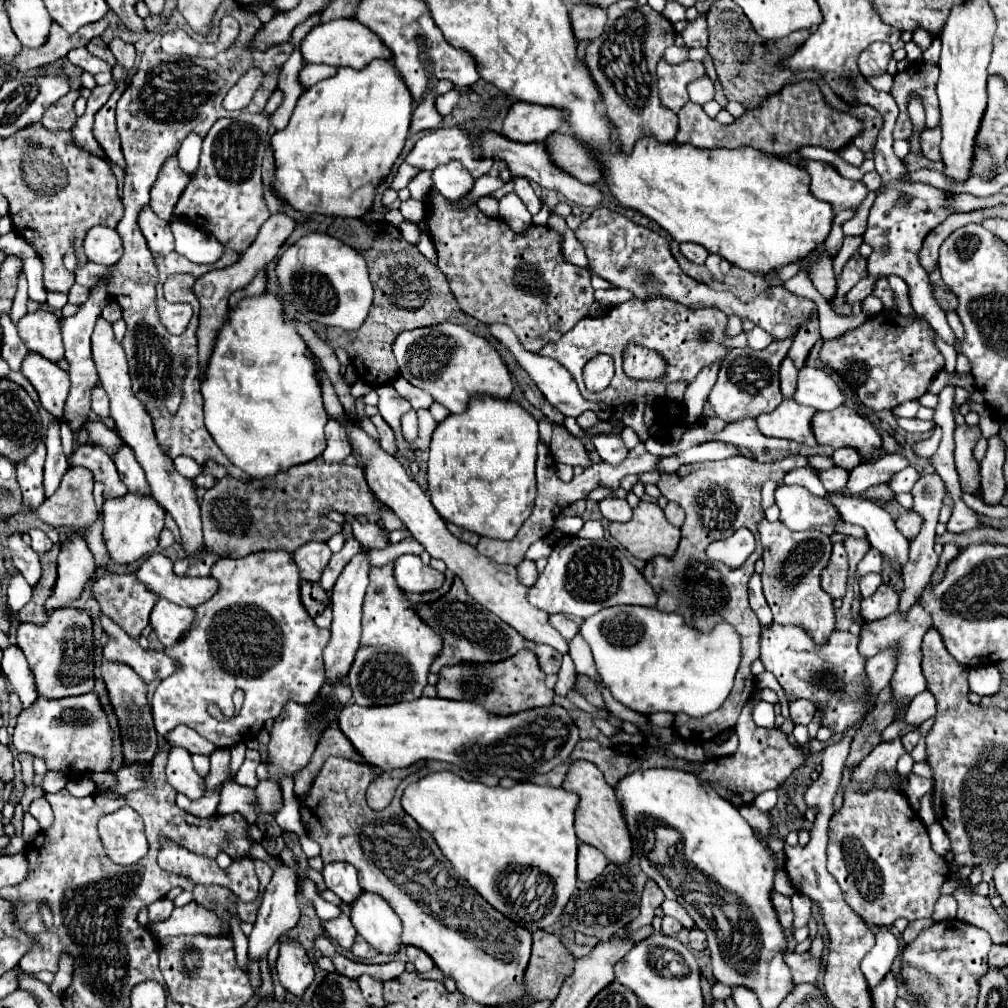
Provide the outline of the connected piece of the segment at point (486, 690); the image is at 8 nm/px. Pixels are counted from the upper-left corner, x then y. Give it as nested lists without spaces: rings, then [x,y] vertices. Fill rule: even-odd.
[[[520,650],[500,662],[460,662],[444,666],[436,682],[436,694],[448,700],[474,702],[492,714],[518,714],[552,704],[554,690],[546,688],[544,678],[546,674],[538,664],[538,656],[530,650]]]

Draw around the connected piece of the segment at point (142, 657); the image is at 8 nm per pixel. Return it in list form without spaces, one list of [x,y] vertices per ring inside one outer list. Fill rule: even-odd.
[[[102,616],[102,626],[110,634],[108,644],[104,646],[104,658],[110,662],[128,664],[146,684],[152,680],[164,680],[176,670],[176,664],[164,652],[144,650],[108,616]]]

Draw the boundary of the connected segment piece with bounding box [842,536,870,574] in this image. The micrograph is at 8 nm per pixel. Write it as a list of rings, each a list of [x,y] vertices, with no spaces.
[[[846,536],[844,538],[844,548],[848,552],[848,562],[850,562],[850,574],[856,572],[856,564],[860,562],[860,556],[864,556],[870,548],[866,538],[854,538],[854,536]]]

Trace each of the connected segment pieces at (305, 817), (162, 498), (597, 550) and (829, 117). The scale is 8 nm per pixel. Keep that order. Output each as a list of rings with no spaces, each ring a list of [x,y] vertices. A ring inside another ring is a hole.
[[[330,756],[320,772],[316,774],[310,790],[306,796],[298,796],[300,802],[300,818],[304,832],[310,840],[320,844],[320,858],[324,862],[350,862],[358,870],[358,880],[362,890],[382,894],[384,900],[392,906],[392,910],[402,920],[402,942],[422,948],[428,952],[428,956],[434,960],[434,964],[450,976],[458,990],[472,998],[478,1004],[486,1006],[506,1006],[514,1000],[520,1000],[524,996],[522,976],[530,960],[530,948],[532,948],[532,934],[526,928],[516,926],[512,920],[502,916],[498,910],[492,910],[472,886],[468,886],[466,880],[460,880],[460,876],[454,872],[452,864],[442,856],[440,848],[432,840],[432,836],[402,810],[400,796],[406,784],[422,778],[428,772],[442,772],[452,770],[462,778],[470,778],[470,774],[458,766],[446,764],[446,762],[430,762],[430,768],[424,768],[418,774],[408,776],[396,790],[394,800],[388,804],[388,808],[380,812],[368,812],[366,804],[366,788],[376,778],[376,766],[366,762],[354,762],[340,756]]]
[[[102,316],[96,320],[94,332],[92,332],[92,358],[94,364],[98,368],[98,376],[104,382],[104,390],[110,396],[110,416],[116,422],[118,434],[122,438],[122,442],[128,442],[128,446],[132,446],[136,458],[140,458],[140,464],[144,466],[146,472],[146,480],[150,484],[150,490],[154,494],[154,498],[164,506],[166,512],[172,514],[172,518],[176,520],[178,528],[180,528],[180,536],[182,536],[182,550],[190,556],[196,554],[198,550],[204,548],[204,540],[202,540],[202,522],[200,522],[200,504],[196,500],[196,486],[184,478],[182,474],[176,472],[172,458],[168,458],[154,436],[154,428],[152,428],[152,420],[148,416],[148,412],[144,410],[144,406],[140,404],[140,400],[136,400],[136,396],[130,390],[130,376],[128,376],[128,364],[126,364],[126,356],[124,350],[120,346],[120,342],[116,342],[114,332],[112,332],[112,324],[106,322]]]
[[[562,536],[554,544],[554,550],[548,558],[548,566],[546,566],[544,574],[530,588],[528,600],[534,608],[544,610],[548,614],[564,612],[564,614],[570,614],[570,616],[576,616],[576,618],[588,618],[588,616],[592,616],[592,614],[596,614],[596,612],[600,612],[608,606],[616,606],[616,604],[654,606],[656,604],[656,594],[644,582],[638,568],[618,548],[612,548],[608,540],[604,540],[604,538],[602,540],[586,540],[586,538],[578,538],[578,536]]]
[[[796,82],[792,86],[786,86],[780,94],[774,94],[772,98],[768,98],[764,106],[756,110],[748,110],[742,118],[738,118],[730,126],[724,126],[718,120],[708,118],[702,106],[694,102],[688,102],[678,112],[678,118],[680,118],[680,124],[678,124],[676,142],[680,144],[688,142],[696,148],[752,146],[756,150],[762,150],[774,156],[790,154],[798,146],[804,146],[804,144],[822,146],[826,150],[840,150],[862,130],[860,120],[826,106],[822,92],[818,90],[814,82]]]

